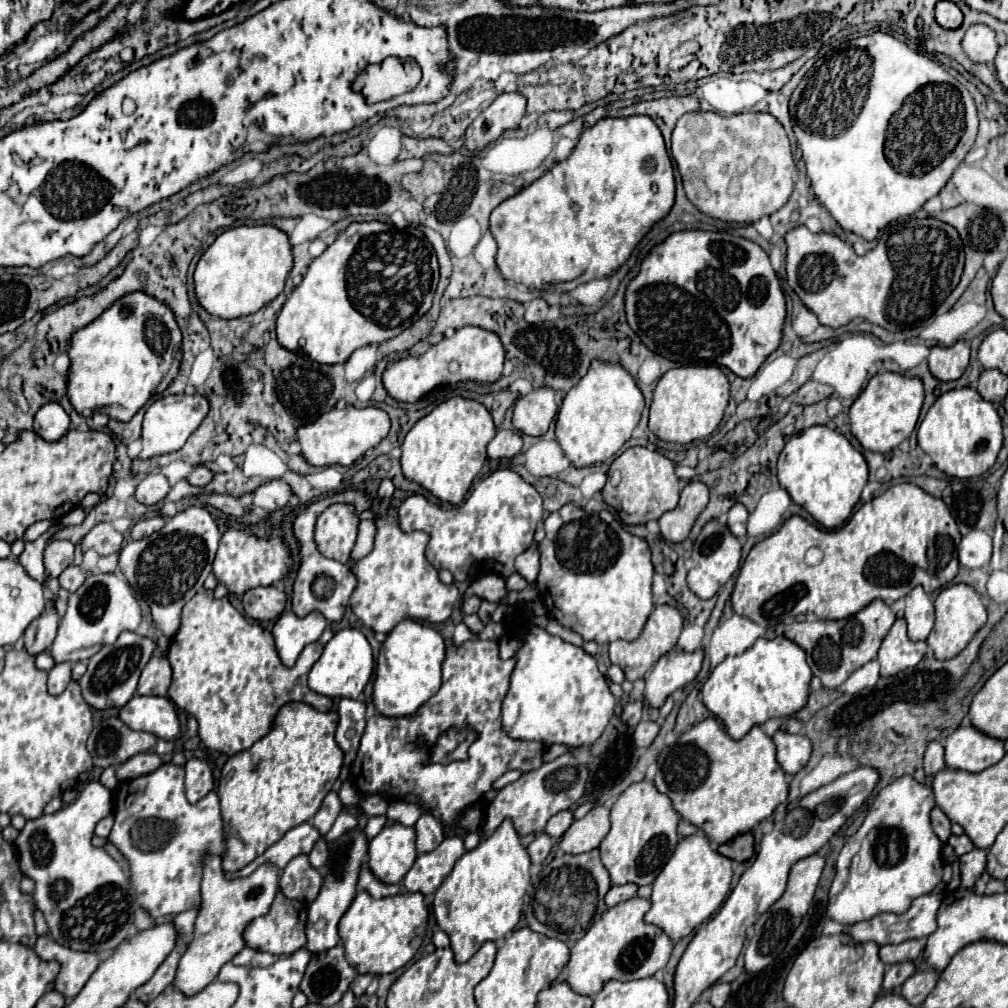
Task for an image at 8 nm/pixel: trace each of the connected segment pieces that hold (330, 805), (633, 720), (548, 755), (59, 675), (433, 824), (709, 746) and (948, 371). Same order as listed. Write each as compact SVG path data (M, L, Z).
M331 790L331 792L325 796L319 812L313 816L313 826L315 826L321 834L327 834L327 830L333 826L335 818L341 814L341 810L343 810L343 804L341 804L337 792Z
M637 700L637 702L629 702L625 704L625 710L623 710L623 722L629 724L629 726L637 726L643 718L643 702Z
M554 744L548 747L543 754L543 762L550 762L555 760L562 754L569 752L569 748L566 745Z
M61 662L49 670L47 686L51 694L61 694L67 688L67 684L71 682L71 668L73 668L71 662Z
M427 812L421 814L421 818L415 824L415 830L417 830L417 852L419 854L431 852L445 838L441 820L437 820L433 814L427 814Z
M715 718L701 720L685 732L673 748L661 752L655 786L671 798L673 808L687 822L701 828L705 836L717 844L769 818L789 794L785 772L775 760L771 736L759 726L753 726L747 736L733 740Z
M959 340L953 346L933 346L929 354L929 370L939 380L957 380L969 364L969 344Z

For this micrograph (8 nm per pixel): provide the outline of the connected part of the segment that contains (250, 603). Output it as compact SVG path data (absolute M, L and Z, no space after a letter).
M259 586L259 588L253 588L251 592L253 592L251 598L249 596L243 598L243 608L245 608L245 614L249 618L253 618L253 620L273 620L283 612L287 596L279 588Z

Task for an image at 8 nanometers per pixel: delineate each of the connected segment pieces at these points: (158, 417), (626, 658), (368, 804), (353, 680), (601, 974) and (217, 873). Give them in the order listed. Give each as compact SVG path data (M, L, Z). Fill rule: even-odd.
M173 394L173 396L163 396L155 400L147 408L143 418L143 434L141 434L143 450L139 458L151 458L151 456L179 450L187 442L187 438L199 428L207 412L209 412L209 402L201 394Z
M667 604L655 606L653 612L651 612L651 616L645 622L643 632L635 640L615 640L615 642L609 644L611 664L621 666L623 672L625 672L625 678L631 680L631 682L643 678L647 674L647 670L651 668L651 664L657 662L663 654L667 654L675 646L681 628L683 628L683 616L679 614L677 608L667 606Z
M373 794L373 796L365 796L361 800L361 810L365 814L385 814L387 812L387 800L381 798L379 794Z
M357 628L339 630L323 648L321 658L309 672L309 688L331 698L357 698L373 674L373 654L367 638Z
M635 896L633 900L625 900L613 908L607 908L599 920L593 922L587 934L571 948L571 958L567 962L567 982L573 992L593 998L603 988L603 982L611 978L623 982L647 978L667 964L673 942L655 924L645 924L643 916L649 908L649 900Z
M213 854L203 856L203 880L201 880L201 908L195 920L195 930L185 954L179 960L179 968L173 980L173 988L183 996L195 996L205 990L219 974L221 966L233 960L245 948L243 930L257 918L267 914L279 884L279 868L271 864L259 866L251 876L225 880L221 870L221 858Z

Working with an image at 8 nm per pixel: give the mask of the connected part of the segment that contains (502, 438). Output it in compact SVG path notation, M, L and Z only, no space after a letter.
M497 430L495 438L487 446L489 458L513 458L521 452L521 434L515 430Z

